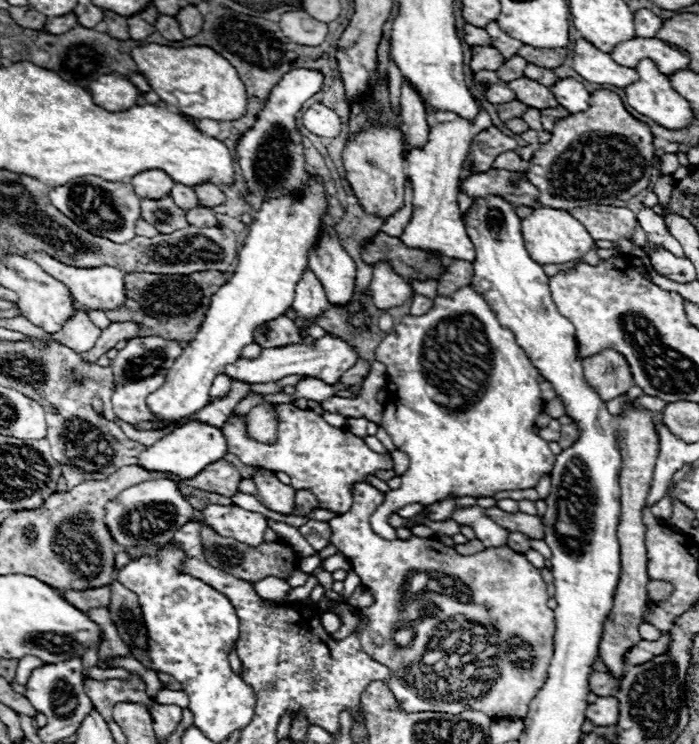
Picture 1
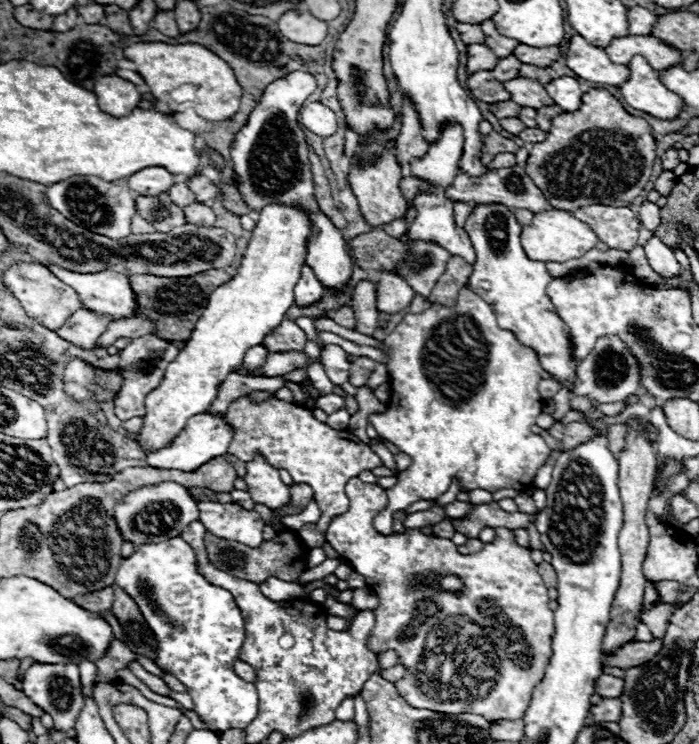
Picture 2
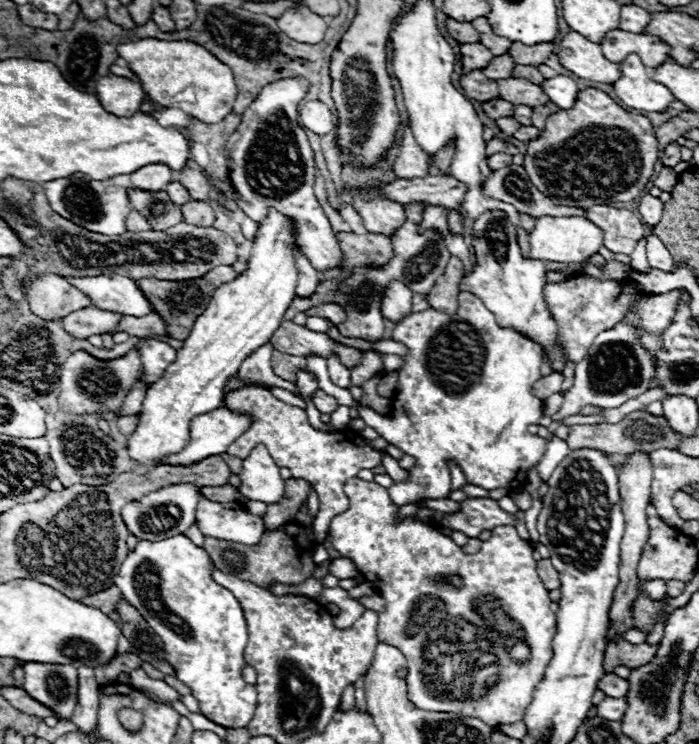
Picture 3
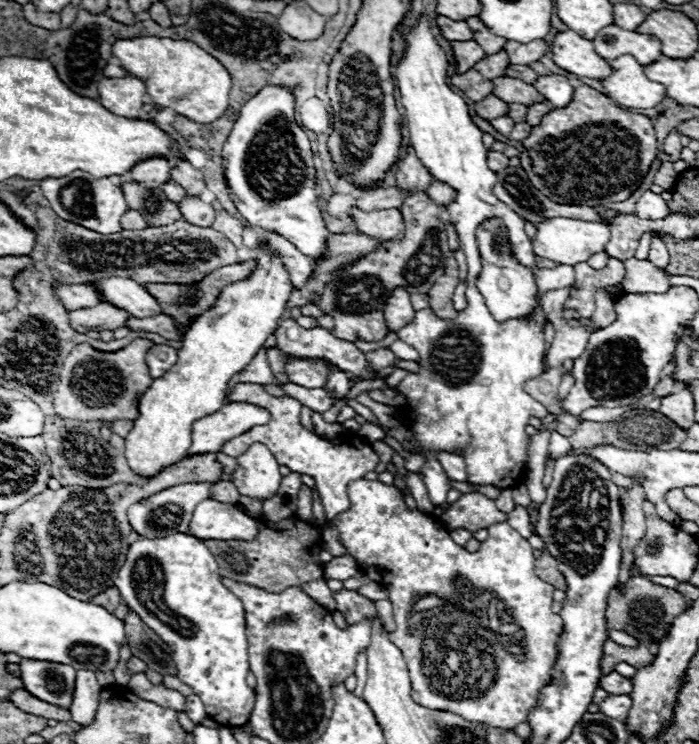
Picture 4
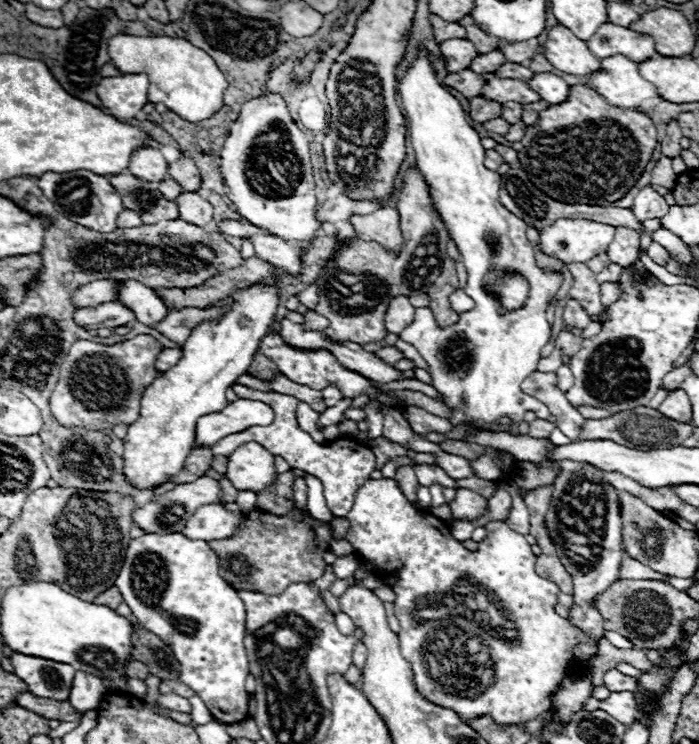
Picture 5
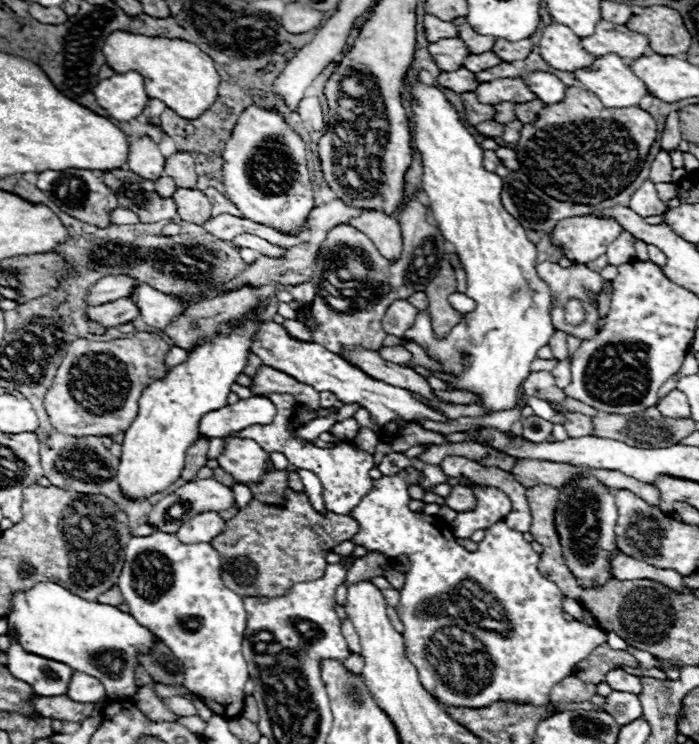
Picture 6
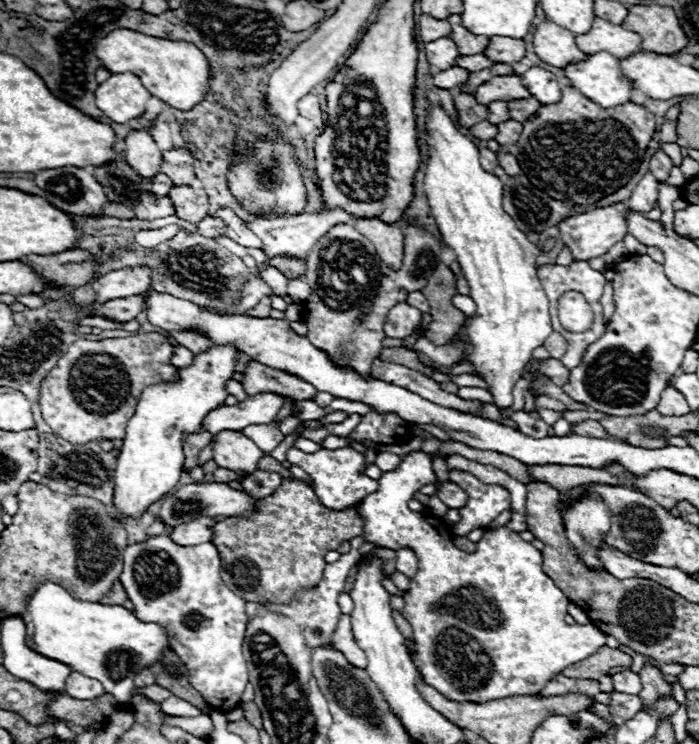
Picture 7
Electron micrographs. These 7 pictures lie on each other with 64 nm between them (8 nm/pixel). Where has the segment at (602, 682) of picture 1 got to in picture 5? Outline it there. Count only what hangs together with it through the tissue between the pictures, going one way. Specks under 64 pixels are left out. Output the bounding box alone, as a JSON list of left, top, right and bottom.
[604,668,638,692]

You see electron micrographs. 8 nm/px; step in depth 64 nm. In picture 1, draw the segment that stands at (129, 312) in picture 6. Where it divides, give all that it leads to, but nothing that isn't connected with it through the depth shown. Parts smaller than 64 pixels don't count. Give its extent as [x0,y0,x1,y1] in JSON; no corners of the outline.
[54,310,102,352]

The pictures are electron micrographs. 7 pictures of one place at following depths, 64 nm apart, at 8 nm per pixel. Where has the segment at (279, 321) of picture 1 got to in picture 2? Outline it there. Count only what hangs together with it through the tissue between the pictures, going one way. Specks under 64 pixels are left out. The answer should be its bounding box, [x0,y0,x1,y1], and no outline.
[262,320,306,352]

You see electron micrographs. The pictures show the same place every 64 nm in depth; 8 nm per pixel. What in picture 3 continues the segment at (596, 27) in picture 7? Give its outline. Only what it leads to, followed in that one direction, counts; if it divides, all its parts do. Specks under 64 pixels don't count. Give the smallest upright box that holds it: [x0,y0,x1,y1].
[600,30,670,68]

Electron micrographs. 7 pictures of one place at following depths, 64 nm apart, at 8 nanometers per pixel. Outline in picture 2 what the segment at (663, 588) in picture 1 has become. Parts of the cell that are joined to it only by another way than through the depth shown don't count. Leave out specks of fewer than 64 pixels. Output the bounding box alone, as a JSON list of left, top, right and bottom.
[654,580,680,602]

